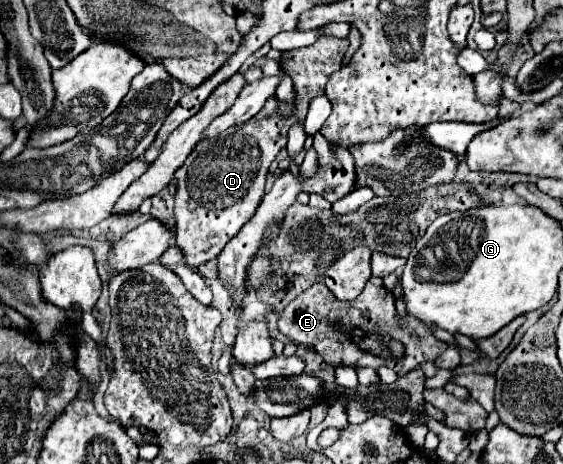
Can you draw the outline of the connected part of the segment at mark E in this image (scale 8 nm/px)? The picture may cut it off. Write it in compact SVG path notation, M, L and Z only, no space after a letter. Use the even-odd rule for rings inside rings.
M316 281L282 311L278 329L292 343L316 347L330 367L390 367L398 375L406 375L424 361L434 361L448 347L444 341L438 341L428 327L422 325L422 321L414 321L414 317L408 317L404 327L398 325L394 295L386 287L374 287L372 283L366 283L364 291L348 309L340 311L338 307L340 305L328 287L322 281Z

